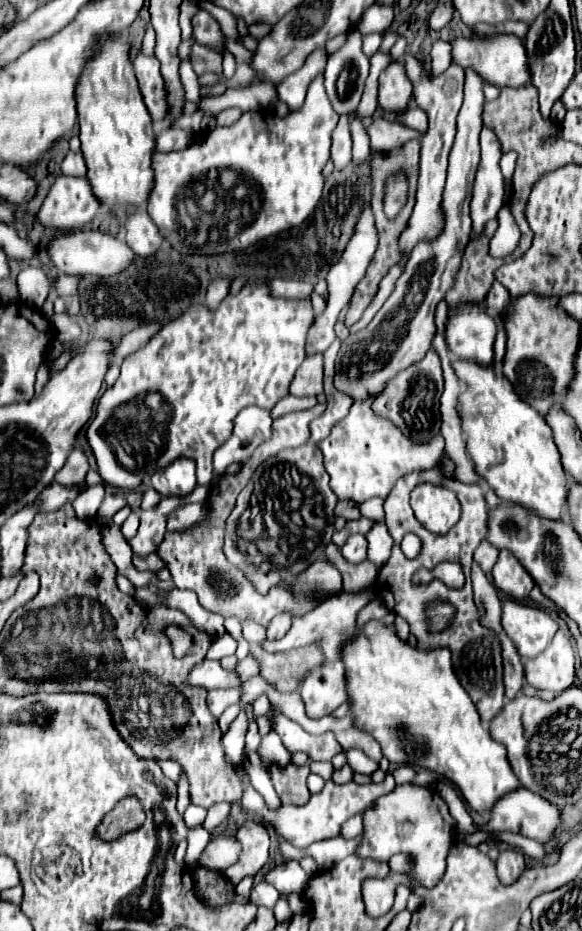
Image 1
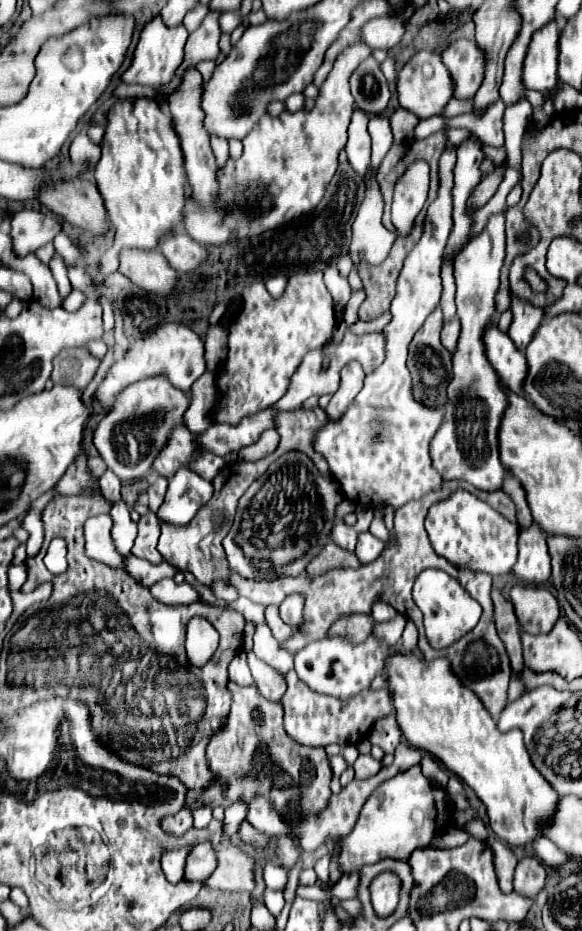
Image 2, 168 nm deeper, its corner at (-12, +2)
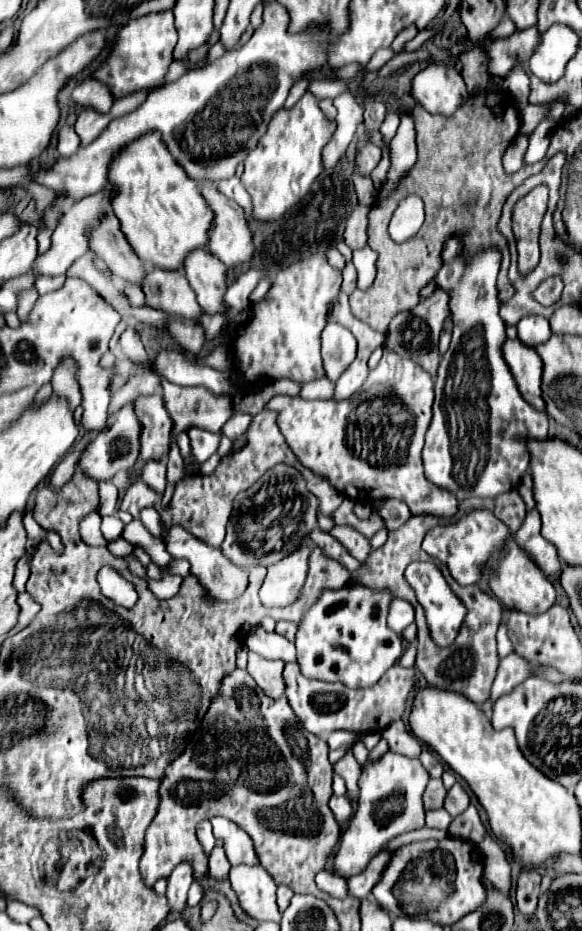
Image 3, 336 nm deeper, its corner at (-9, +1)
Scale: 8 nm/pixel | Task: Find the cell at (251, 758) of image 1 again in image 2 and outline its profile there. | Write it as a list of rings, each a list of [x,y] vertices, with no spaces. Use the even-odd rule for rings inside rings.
[[[238,652],[229,665],[229,679],[239,685],[256,685],[247,664],[246,654]]]

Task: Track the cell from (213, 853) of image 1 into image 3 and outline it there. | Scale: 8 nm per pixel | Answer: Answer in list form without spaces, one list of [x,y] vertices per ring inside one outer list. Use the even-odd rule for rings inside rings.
[[[180,863],[170,879],[168,879],[168,889],[166,889],[166,899],[170,905],[170,911],[184,911],[186,907],[186,897],[188,897],[188,889],[192,885],[192,871],[190,865]]]

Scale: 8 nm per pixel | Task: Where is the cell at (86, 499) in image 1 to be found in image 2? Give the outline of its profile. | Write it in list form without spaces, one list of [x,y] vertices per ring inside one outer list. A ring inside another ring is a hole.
[[[119,500],[113,504],[111,508],[111,518],[113,518],[113,540],[117,550],[121,550],[121,554],[129,554],[133,540],[137,536],[137,524],[131,520],[129,516],[129,506]]]

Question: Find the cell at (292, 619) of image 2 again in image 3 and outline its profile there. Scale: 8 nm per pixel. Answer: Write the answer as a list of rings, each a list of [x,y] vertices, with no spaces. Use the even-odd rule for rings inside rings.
[[[308,539],[294,549],[294,553],[282,557],[268,567],[268,575],[260,587],[260,599],[266,607],[286,607],[298,599],[308,573]]]

